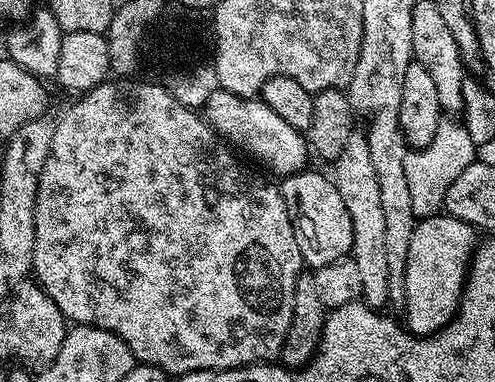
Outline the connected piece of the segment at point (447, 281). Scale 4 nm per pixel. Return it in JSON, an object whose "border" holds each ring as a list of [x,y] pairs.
{"border":[[[446,213],[420,219],[409,237],[409,255],[405,265],[405,326],[414,335],[431,335],[440,331],[459,309],[467,268],[477,246],[476,228]]]}

